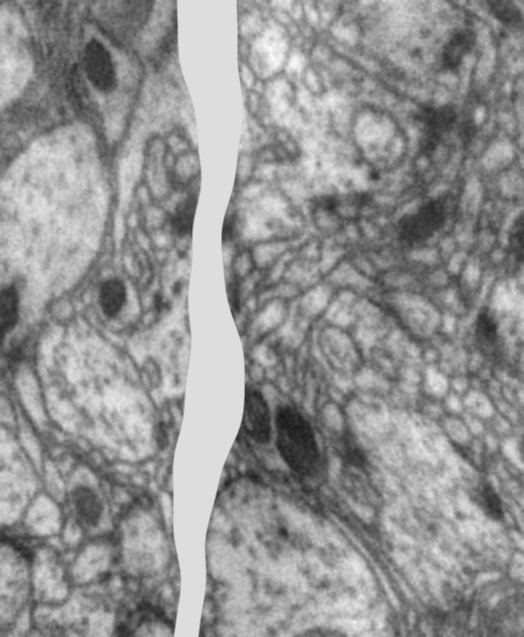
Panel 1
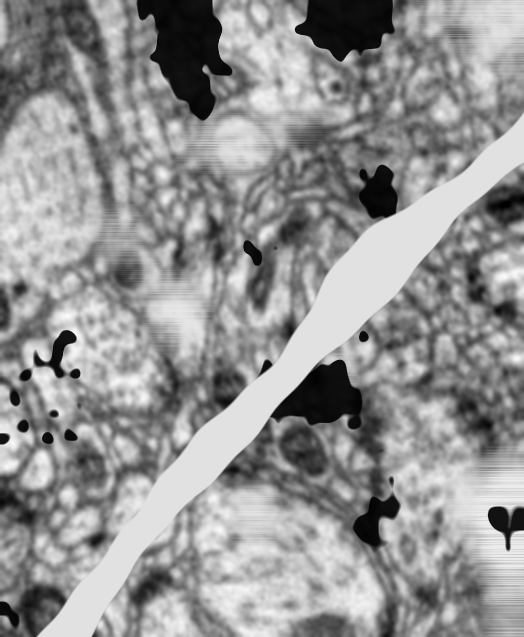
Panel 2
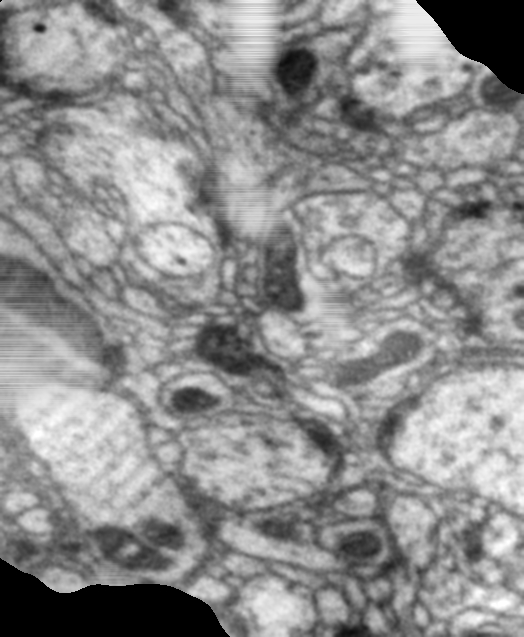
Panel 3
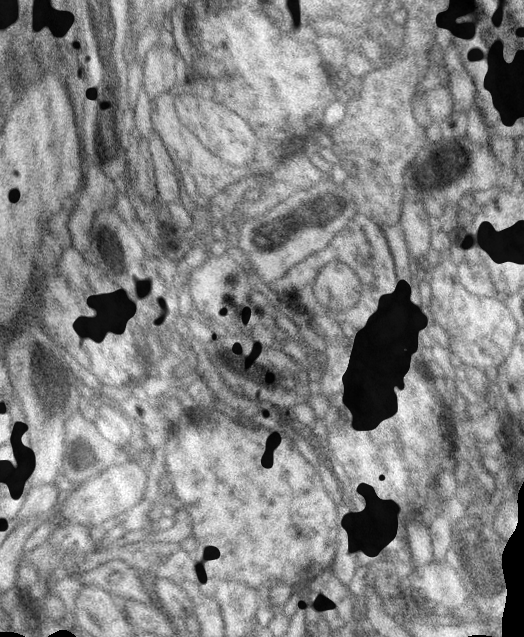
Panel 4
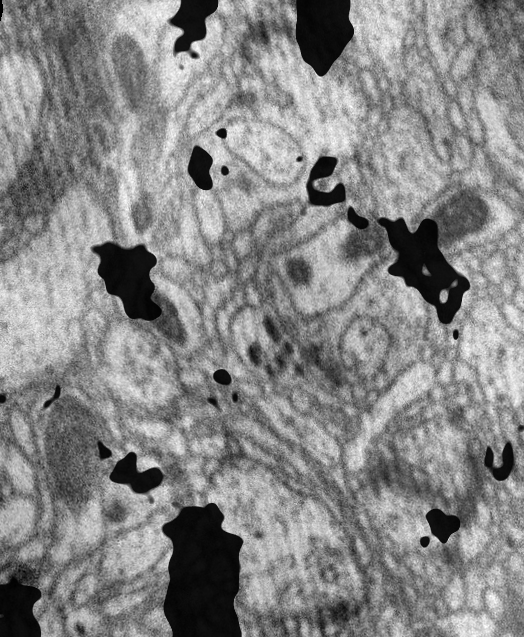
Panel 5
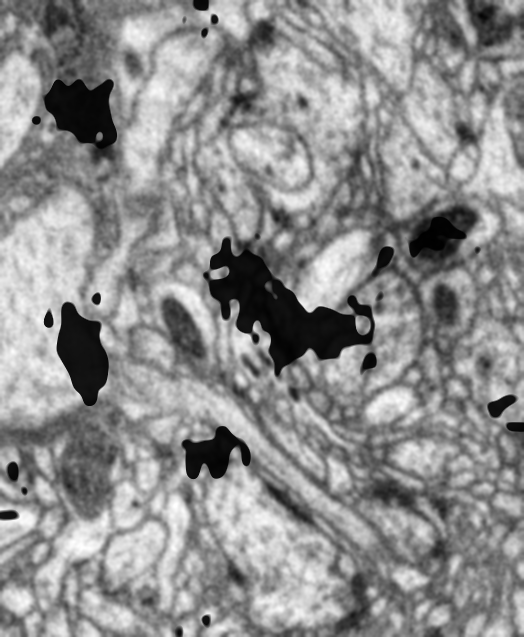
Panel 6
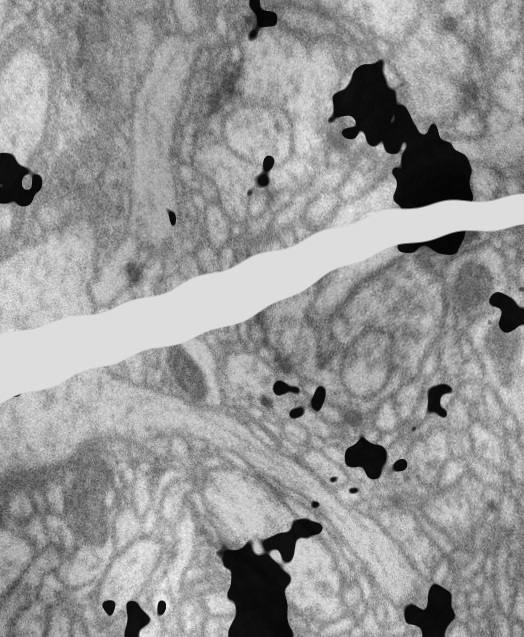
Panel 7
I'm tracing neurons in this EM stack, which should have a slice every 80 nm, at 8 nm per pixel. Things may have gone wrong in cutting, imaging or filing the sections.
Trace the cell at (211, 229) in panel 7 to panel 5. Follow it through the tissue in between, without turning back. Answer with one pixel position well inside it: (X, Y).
(210, 220)

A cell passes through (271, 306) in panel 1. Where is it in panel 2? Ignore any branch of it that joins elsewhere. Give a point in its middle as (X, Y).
(237, 279)

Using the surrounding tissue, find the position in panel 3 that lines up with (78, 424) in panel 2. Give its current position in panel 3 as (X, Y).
(312, 538)

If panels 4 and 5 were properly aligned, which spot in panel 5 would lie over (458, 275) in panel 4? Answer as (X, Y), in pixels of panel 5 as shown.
(493, 310)

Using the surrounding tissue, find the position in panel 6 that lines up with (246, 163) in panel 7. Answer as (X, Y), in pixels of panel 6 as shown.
(259, 184)

